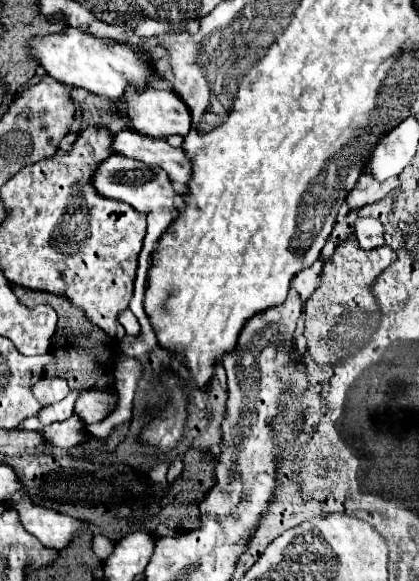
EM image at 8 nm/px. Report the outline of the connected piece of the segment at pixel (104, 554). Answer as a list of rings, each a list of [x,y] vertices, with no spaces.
[[[97,535],[97,537],[93,537],[93,551],[105,561],[113,553],[113,541],[109,541],[103,535]]]

